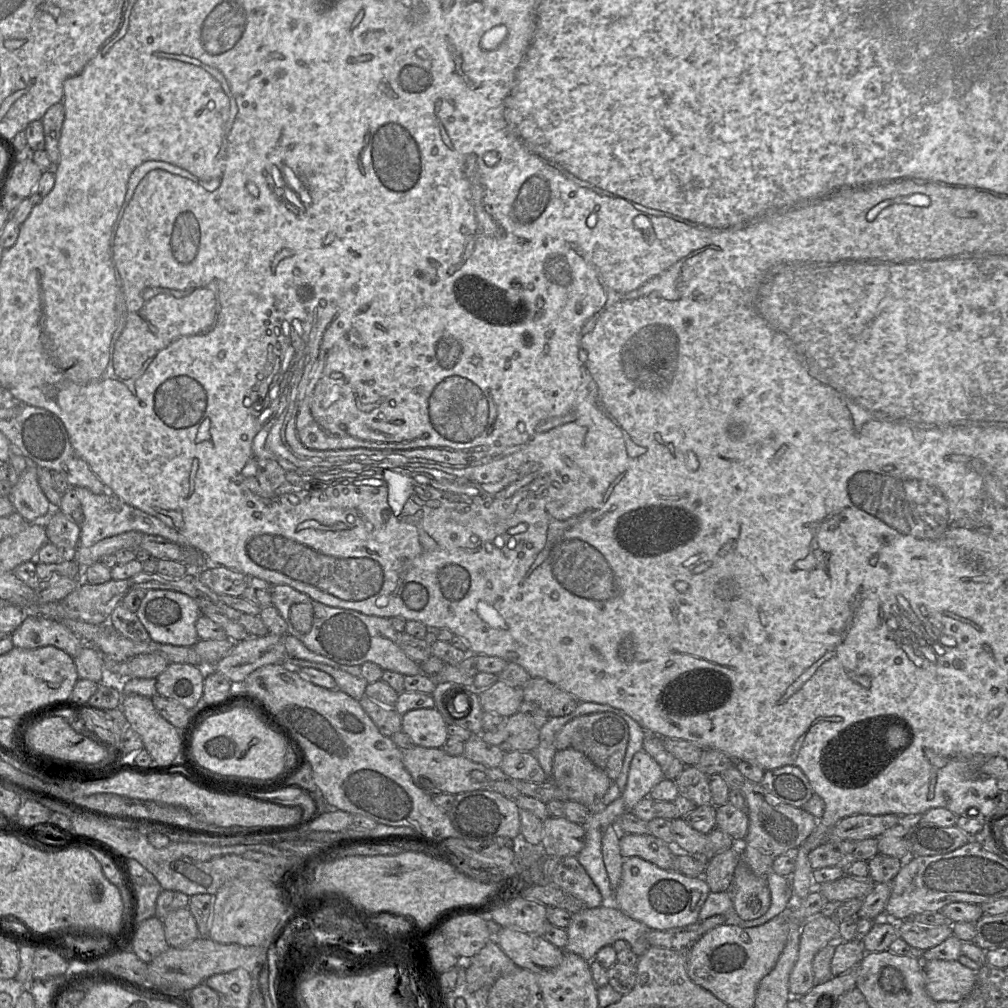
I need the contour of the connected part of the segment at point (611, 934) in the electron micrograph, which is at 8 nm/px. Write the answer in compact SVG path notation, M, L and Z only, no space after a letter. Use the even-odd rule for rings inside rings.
M602 904L596 908L583 908L572 914L570 924L566 928L568 942L562 950L572 952L590 962L602 947L613 945L617 940L625 940L630 944L631 950L640 957L650 948L646 934L651 930L644 923L623 913L614 904Z

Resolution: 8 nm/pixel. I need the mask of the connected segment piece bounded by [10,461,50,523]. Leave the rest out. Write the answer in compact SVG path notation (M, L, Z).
M28 461L17 483L11 488L10 499L14 511L19 513L28 523L42 521L50 502L38 484L38 467Z

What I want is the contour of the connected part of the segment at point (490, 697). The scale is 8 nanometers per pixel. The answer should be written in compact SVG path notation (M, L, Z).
M497 681L491 687L479 690L479 699L484 711L508 718L517 712L524 701L522 688L508 686Z

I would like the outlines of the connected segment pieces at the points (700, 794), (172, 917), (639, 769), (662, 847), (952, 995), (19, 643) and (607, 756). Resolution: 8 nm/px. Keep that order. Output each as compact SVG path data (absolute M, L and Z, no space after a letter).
M695 765L685 767L674 781L679 794L693 801L697 807L712 803L710 778Z
M188 907L171 911L163 924L165 938L170 947L189 945L200 937L195 918Z
M643 749L638 751L631 761L628 781L622 792L627 811L631 811L639 801L648 797L663 779L660 765Z
M621 834L623 858L640 857L668 871L674 871L675 848L650 834Z
M958 960L923 961L925 987L935 1002L961 1002L973 990L976 973Z
M27 614L21 625L9 637L15 648L36 649L54 646L73 658L85 644L61 622L38 614Z
M599 712L576 717L555 735L557 751L573 748L587 756L598 768L615 781L622 770L629 741L629 727L626 721L612 712Z

